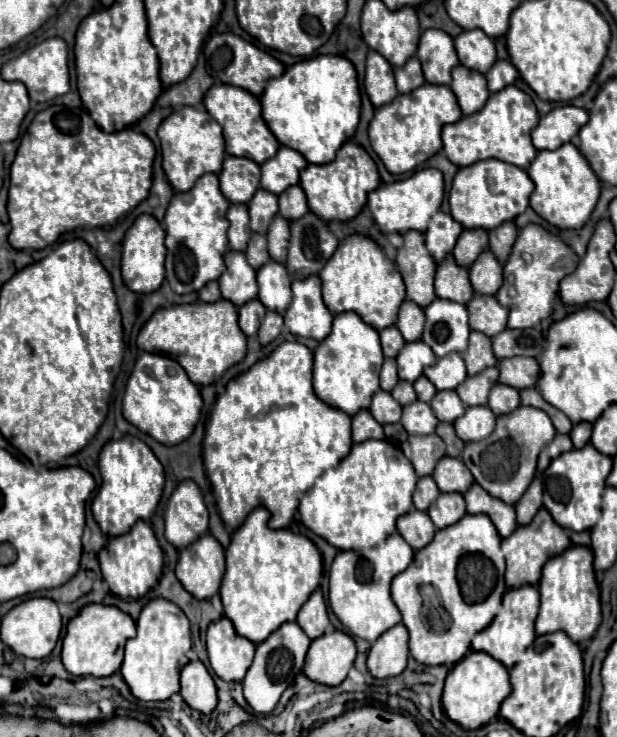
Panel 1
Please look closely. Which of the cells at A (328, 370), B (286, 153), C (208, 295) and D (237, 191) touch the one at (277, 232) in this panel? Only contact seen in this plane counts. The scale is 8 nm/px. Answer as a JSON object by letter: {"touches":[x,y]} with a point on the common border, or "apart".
{"A":"apart","B":"apart","C":"apart","D":"apart"}

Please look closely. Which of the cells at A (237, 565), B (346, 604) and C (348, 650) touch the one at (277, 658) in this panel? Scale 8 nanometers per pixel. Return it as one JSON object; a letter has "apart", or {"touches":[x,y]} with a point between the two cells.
{"A":{"touches":[275,630]},"B":"apart","C":{"touches":[305,656]}}

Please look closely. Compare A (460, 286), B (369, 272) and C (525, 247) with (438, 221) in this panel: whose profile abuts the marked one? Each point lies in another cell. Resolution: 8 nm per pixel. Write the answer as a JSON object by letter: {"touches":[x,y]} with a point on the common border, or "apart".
{"A":{"touches":[444,256]},"B":"apart","C":"apart"}

